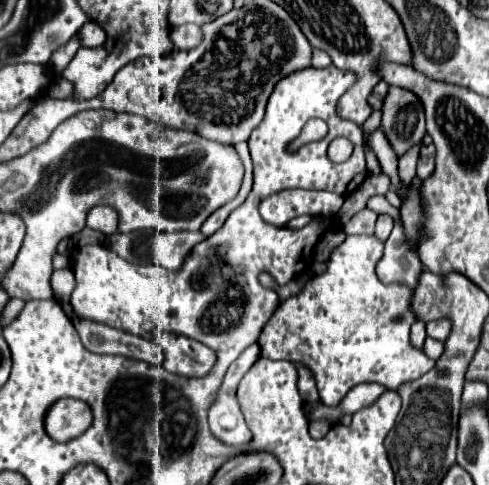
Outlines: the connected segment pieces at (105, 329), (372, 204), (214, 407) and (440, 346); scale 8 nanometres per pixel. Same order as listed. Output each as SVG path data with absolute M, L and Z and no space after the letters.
M72 317L72 323L82 339L82 345L92 353L122 355L122 357L146 361L150 365L162 365L164 361L162 349L150 339L80 317Z
M374 195L374 197L370 197L366 207L374 209L376 213L388 213L388 215L392 215L392 217L396 217L396 215L398 215L398 209L394 209L394 207L386 201L386 197L384 197L384 195Z
M254 343L228 367L224 381L216 393L216 399L208 409L208 425L212 435L228 445L242 445L250 441L250 431L236 401L236 387L242 375L252 367L258 357L260 347Z
M426 337L426 341L424 341L424 353L430 357L430 359L438 359L442 353L444 353L444 341L436 341L436 339L432 339L432 337Z

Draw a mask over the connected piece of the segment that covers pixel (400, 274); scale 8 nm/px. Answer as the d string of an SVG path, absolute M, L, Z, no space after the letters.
M396 219L392 233L384 243L384 257L378 263L378 277L384 283L402 281L410 287L416 287L420 273L422 263L418 259L418 253L406 241L402 219Z

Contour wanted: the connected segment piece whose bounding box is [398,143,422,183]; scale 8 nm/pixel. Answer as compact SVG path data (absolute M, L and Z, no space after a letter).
M418 143L416 147L412 147L410 151L406 151L406 155L400 157L400 165L398 165L398 171L400 171L400 177L404 183L410 183L412 177L416 175L416 161L418 161L418 151L420 151L422 143Z

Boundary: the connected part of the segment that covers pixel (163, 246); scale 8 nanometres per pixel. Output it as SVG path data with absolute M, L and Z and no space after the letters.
M174 231L174 233L156 233L154 235L154 261L168 269L178 271L192 251L192 247L206 237L200 231Z

